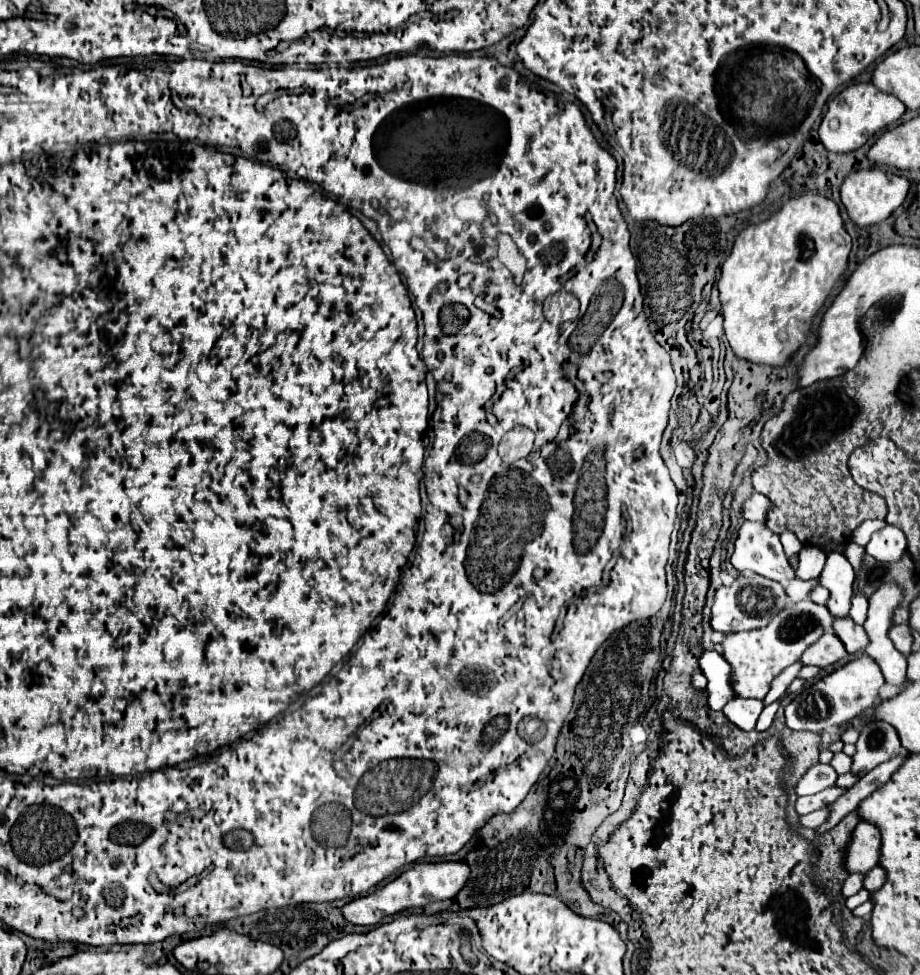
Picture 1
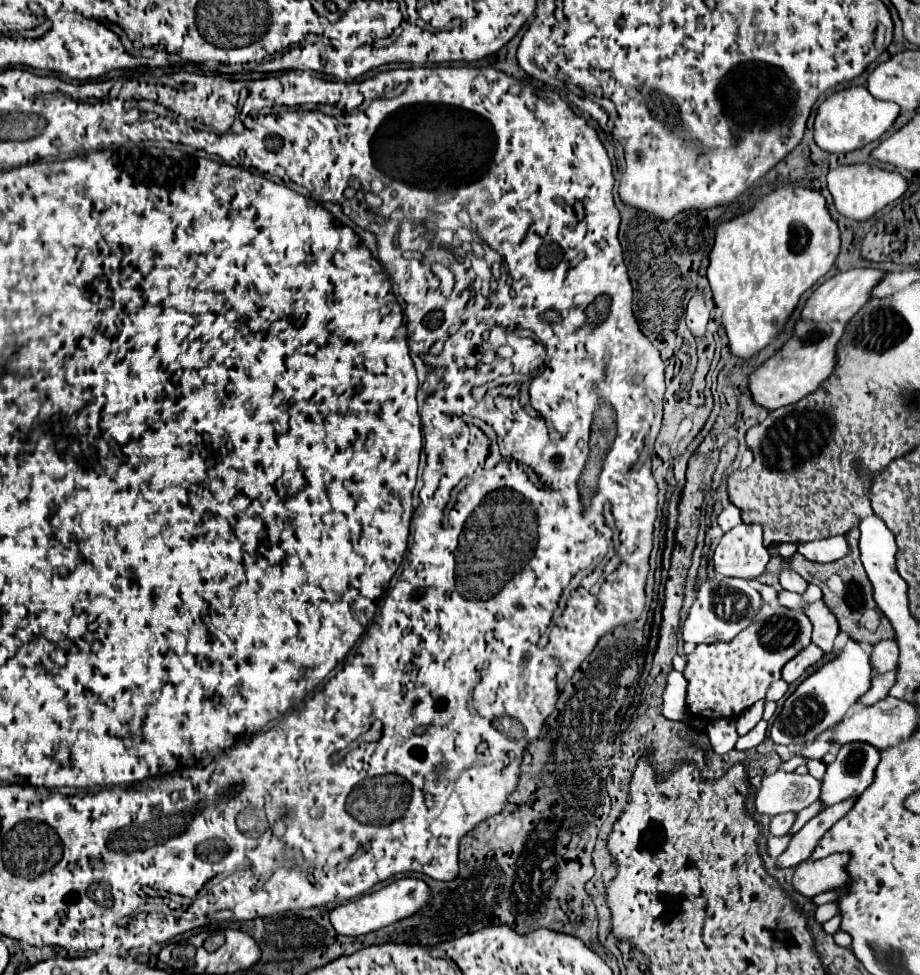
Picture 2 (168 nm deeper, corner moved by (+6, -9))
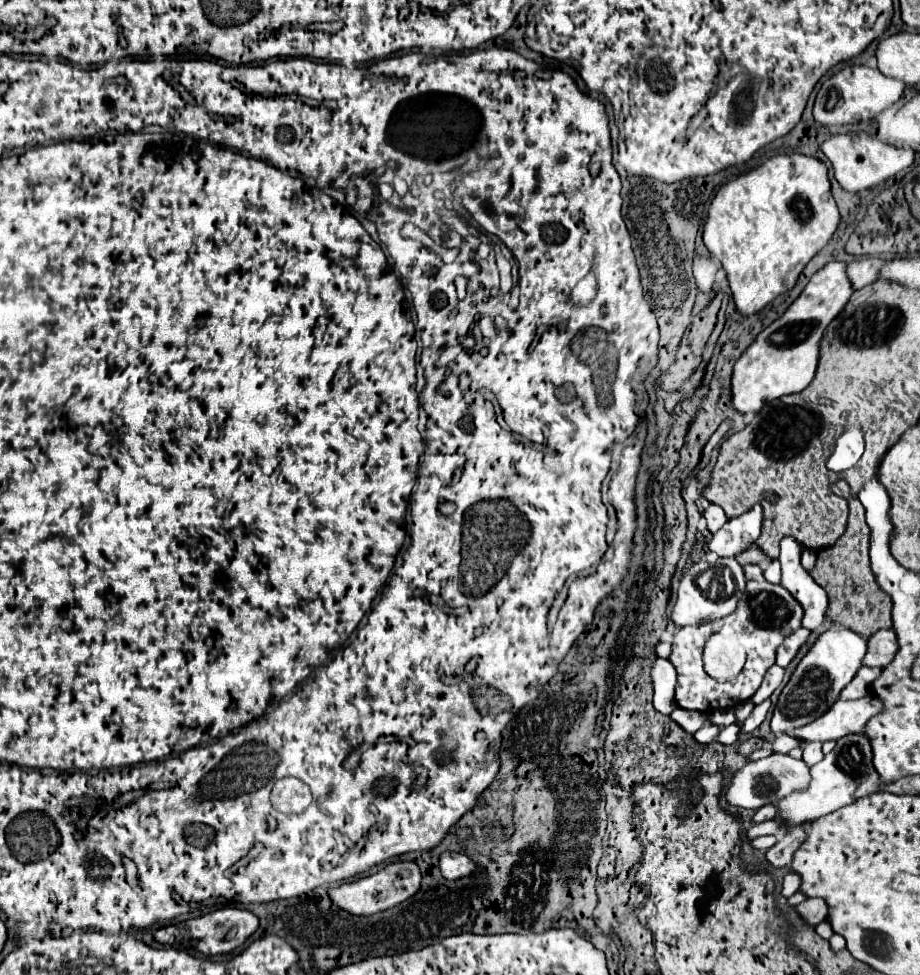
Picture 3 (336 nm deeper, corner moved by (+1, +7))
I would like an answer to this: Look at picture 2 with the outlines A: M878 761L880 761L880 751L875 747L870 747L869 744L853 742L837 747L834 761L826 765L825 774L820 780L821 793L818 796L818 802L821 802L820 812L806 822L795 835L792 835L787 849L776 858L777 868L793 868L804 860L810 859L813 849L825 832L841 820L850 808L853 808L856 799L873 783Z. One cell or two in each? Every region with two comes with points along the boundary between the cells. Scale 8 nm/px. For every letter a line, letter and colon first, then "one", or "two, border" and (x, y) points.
A: two, border (855, 799), (850, 798), (834, 803), (820, 811)

